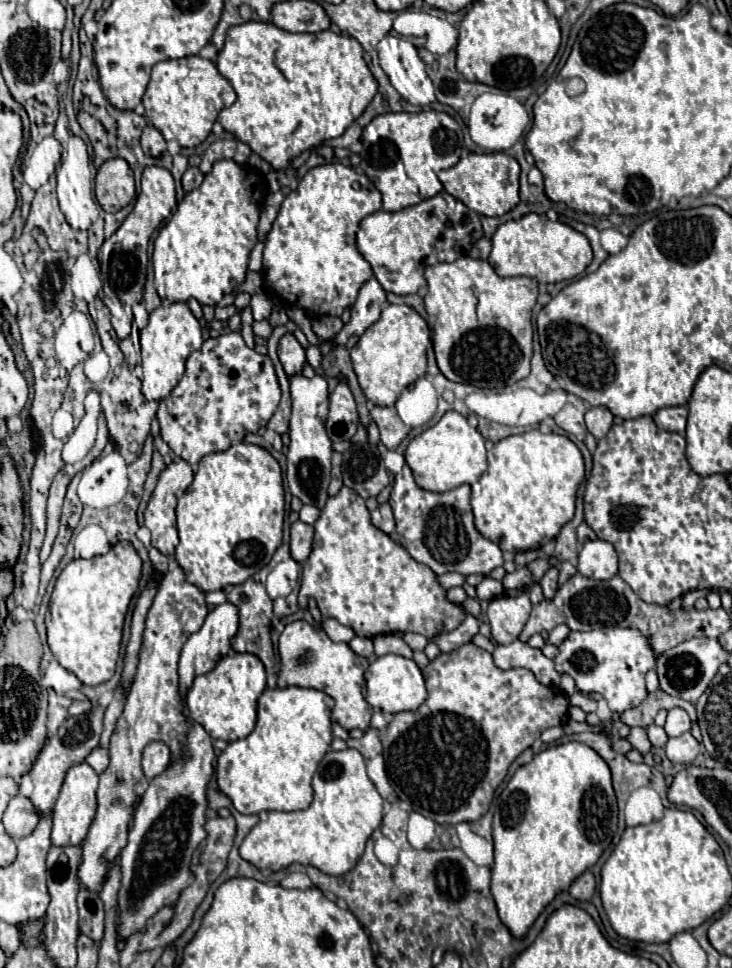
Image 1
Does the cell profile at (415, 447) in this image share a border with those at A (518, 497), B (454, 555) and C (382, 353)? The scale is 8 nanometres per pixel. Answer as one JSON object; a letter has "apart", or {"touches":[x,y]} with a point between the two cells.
{"A":{"touches":[485,470]},"B":{"touches":[428,489]},"C":"apart"}

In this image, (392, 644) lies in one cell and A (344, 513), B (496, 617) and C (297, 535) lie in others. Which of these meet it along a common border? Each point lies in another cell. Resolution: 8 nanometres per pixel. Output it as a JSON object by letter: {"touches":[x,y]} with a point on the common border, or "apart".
{"A":{"touches":[387,633]},"B":"apart","C":"apart"}

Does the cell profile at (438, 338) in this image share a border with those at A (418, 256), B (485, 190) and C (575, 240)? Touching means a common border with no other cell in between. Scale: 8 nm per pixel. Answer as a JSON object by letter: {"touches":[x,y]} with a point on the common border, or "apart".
{"A":{"touches":[438,263]},"B":"apart","C":{"touches":[509,276]}}

